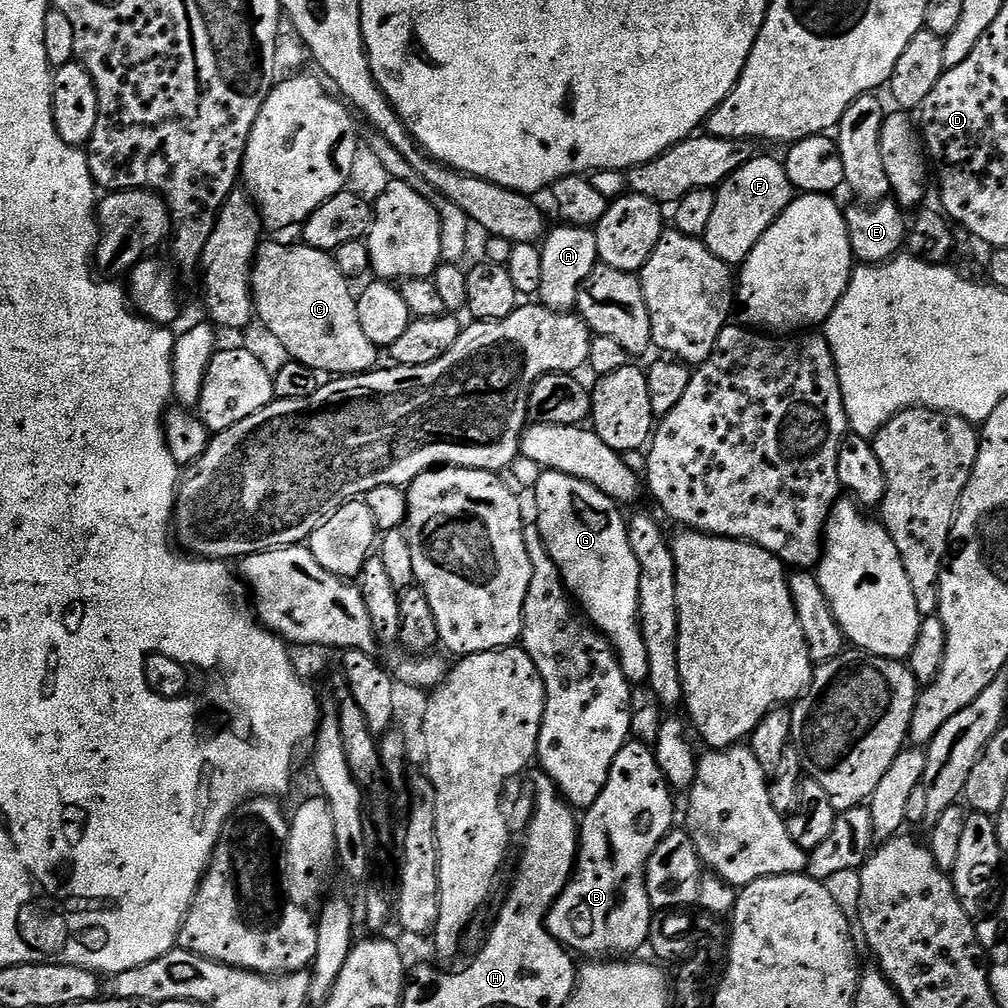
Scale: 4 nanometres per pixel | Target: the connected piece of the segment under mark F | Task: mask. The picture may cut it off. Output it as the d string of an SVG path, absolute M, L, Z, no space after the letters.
M756 154L750 162L727 176L724 183L715 189L715 194L714 215L702 239L710 254L717 256L723 264L740 266L750 250L758 246L758 238L762 238L762 234L766 234L766 230L770 230L772 223L780 217L782 210L786 210L794 198L794 189L779 159Z

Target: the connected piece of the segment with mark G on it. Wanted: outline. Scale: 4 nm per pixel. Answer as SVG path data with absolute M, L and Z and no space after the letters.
M544 470L538 478L534 496L536 496L534 520L540 525L544 545L550 558L556 563L556 568L560 571L564 587L568 589L571 599L579 607L580 604L584 607L583 615L590 621L591 627L607 636L609 644L616 650L616 657L620 659L624 677L633 685L643 685L648 679L648 659L646 658L646 642L638 627L640 567L638 558L634 558L634 550L630 546L626 516L620 513L623 511L615 500L602 494L594 486L561 472Z

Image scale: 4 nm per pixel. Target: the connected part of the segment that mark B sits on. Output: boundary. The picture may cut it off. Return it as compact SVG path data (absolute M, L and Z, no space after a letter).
M629 739L622 750L618 750L614 766L610 766L602 794L598 794L579 821L580 851L576 857L576 871L572 873L566 890L562 890L548 911L548 932L559 944L576 954L585 952L588 958L624 958L647 945L654 909L644 872L658 842L673 831L672 796L673 789L669 788L658 766L655 751L641 740Z

